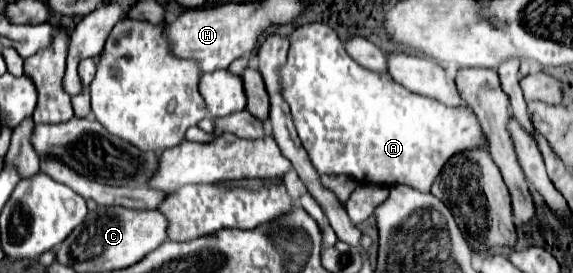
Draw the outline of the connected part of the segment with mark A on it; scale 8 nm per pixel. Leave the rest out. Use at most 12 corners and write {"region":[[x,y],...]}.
{"region":[[294,29],[280,91],[322,175],[428,193],[470,109]]}

